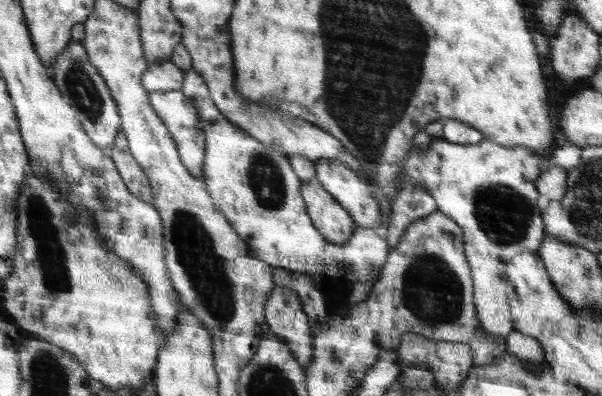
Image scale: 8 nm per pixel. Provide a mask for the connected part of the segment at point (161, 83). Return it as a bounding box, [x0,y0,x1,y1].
[142,60,186,92]

